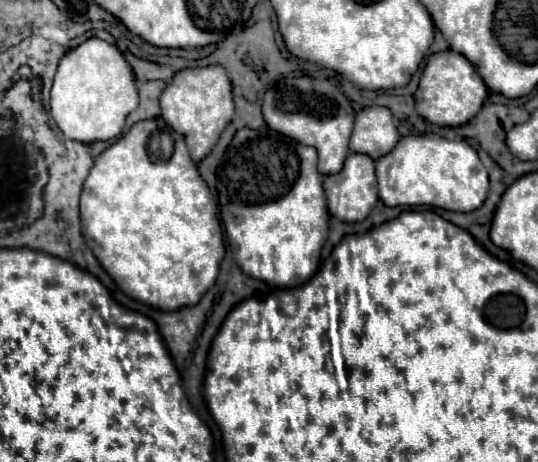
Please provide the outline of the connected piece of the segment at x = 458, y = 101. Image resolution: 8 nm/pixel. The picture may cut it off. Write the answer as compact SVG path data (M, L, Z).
M445 50L429 56L415 92L415 110L431 124L461 126L481 110L487 94L489 90L483 84L483 78L475 72L473 64L465 56L459 56L453 50Z

